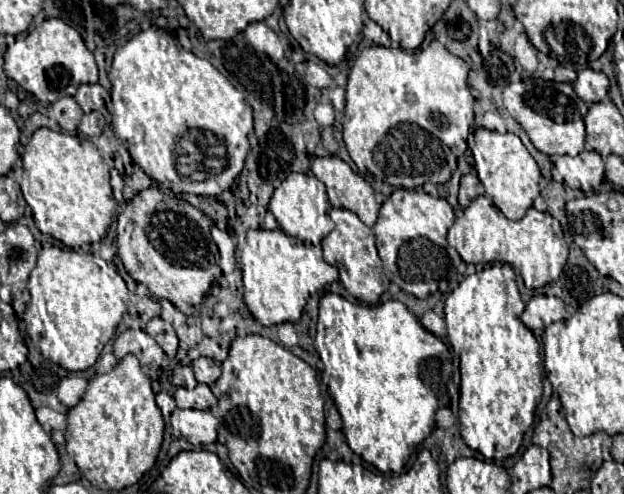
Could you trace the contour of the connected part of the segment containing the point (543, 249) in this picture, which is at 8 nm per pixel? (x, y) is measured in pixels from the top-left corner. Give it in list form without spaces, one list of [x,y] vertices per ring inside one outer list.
[[[478,196],[464,210],[464,214],[448,230],[448,244],[458,250],[464,262],[506,262],[518,270],[524,278],[526,288],[542,288],[558,280],[566,258],[568,246],[560,222],[548,212],[538,212],[530,208],[522,220],[508,220],[488,196]]]

